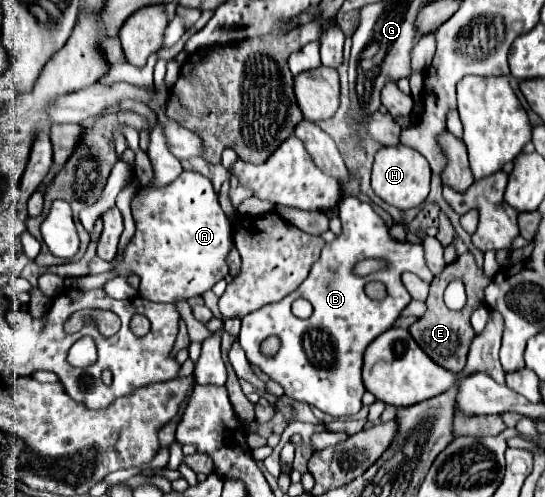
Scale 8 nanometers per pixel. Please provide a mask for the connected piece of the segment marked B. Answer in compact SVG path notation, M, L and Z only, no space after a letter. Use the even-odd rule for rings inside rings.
M344 197L342 233L332 243L324 245L322 255L312 265L306 281L282 301L270 303L242 319L238 339L250 365L260 367L272 381L280 383L284 395L292 401L308 403L332 417L358 413L366 391L362 383L362 355L380 333L394 325L402 309L412 301L400 279L404 271L416 273L424 281L434 279L426 265L422 245L394 241L388 235L382 217L376 215L368 203L362 203L356 197ZM368 257L386 259L388 269L366 277L356 275L356 263ZM368 281L382 281L388 287L388 297L384 301L372 301L364 293ZM298 297L304 297L314 305L314 313L308 319L298 319L290 311L292 301ZM270 335L278 335L282 341L276 357L264 357L260 353L260 343Z

